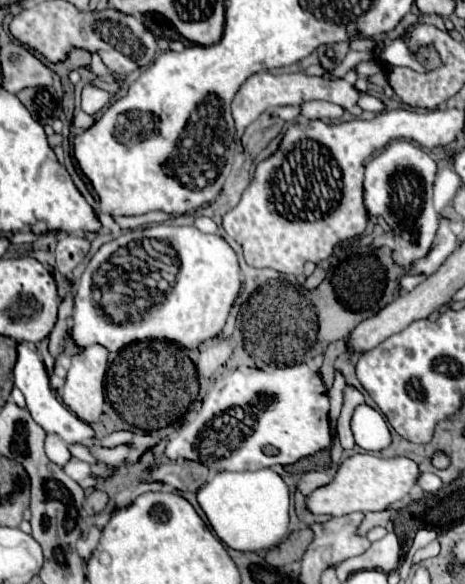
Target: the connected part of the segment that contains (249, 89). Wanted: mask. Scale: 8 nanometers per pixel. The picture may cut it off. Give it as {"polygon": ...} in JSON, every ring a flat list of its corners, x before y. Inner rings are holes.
{"polygon":[[262,71,262,73,248,77,244,87,240,87,240,91,236,93,236,97,232,101,232,117,236,121,236,141,242,139,244,129,254,119,258,119,260,113,274,109,274,107,282,107,282,105,302,105,306,101,318,101,318,99,336,103,336,105,348,109,352,115,362,115,362,109,358,107,360,91,356,89,356,77,352,73,348,73,340,79,332,79,332,81,328,81,324,77,306,75,304,71,290,73,290,75,270,75,268,71]]}

